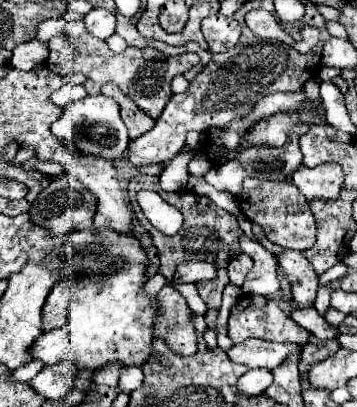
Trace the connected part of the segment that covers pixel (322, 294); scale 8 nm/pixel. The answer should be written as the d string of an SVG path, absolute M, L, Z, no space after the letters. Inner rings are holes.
M329 286L319 288L317 300L315 300L315 308L317 308L319 314L325 314L325 310L329 308L329 294L331 294L331 292L333 292L333 288L329 288Z

